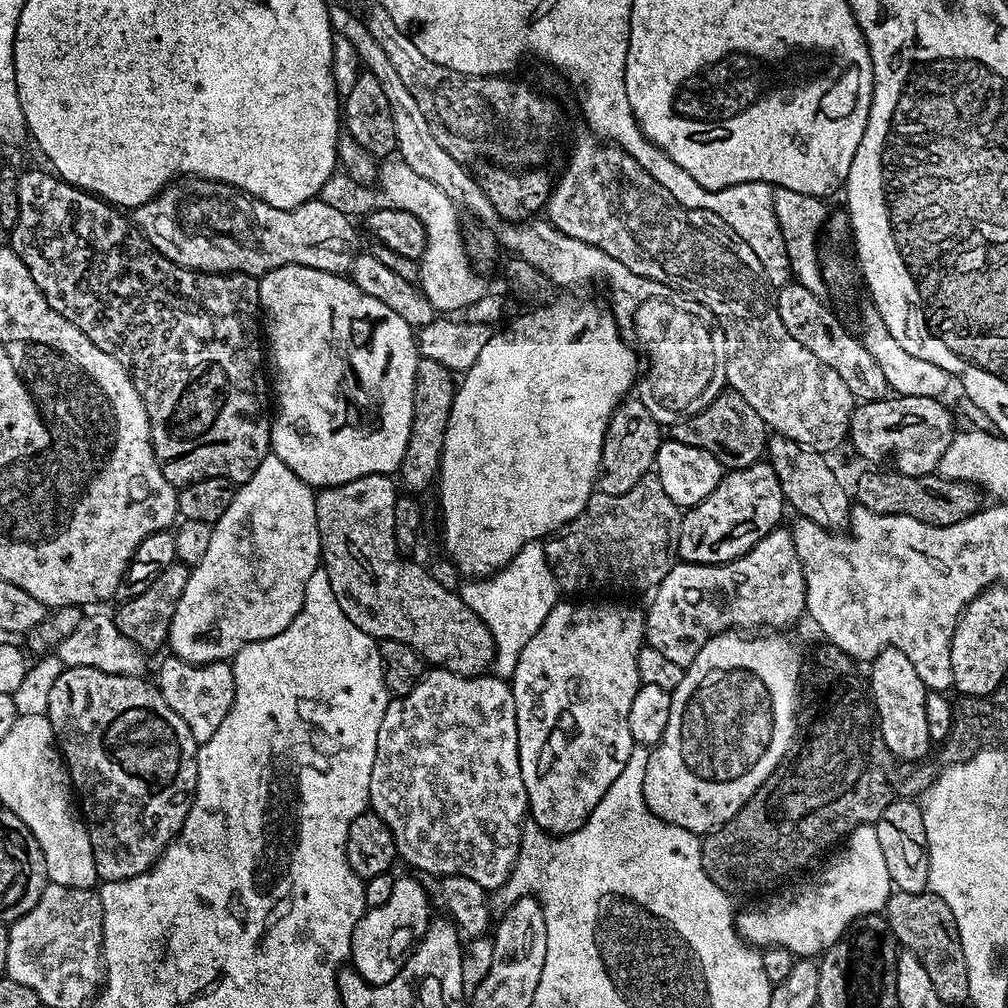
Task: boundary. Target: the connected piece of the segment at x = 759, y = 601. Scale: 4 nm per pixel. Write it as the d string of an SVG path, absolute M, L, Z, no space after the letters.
M777 526L749 552L731 560L729 564L673 564L652 597L652 605L646 608L644 617L647 647L658 650L664 657L671 658L686 669L690 662L694 662L694 658L698 658L698 650L702 650L702 646L706 646L706 642L710 642L710 638L720 632L784 630L787 624L794 623L800 615L803 617L806 612L806 578L802 574L802 562L798 562L798 550L794 550L791 531L787 527Z

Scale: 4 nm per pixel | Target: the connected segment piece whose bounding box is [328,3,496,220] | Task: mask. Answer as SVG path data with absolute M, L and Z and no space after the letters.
M335 3L329 7L328 17L332 23L333 33L346 38L346 42L350 42L356 53L360 55L363 67L370 74L374 74L374 78L378 78L378 83L381 84L382 91L386 94L386 102L390 102L390 114L394 118L396 152L399 159L403 160L406 166L410 166L410 170L420 174L422 178L434 182L434 186L438 186L438 190L442 190L442 194L446 194L446 198L450 198L453 204L459 206L463 211L465 208L466 211L473 212L480 220L493 219L496 211L490 198L486 198L486 194L480 189L479 179L474 178L473 173L471 176L464 169L465 165L461 161L450 158L450 154L446 154L446 150L442 150L442 145L438 143L438 138L434 138L434 133L431 132L426 118L422 115L422 110L418 107L418 102L414 102L410 90L406 90L402 77L394 71L389 56L382 51L382 46L378 46L378 42L374 42L374 34L370 34L367 23L361 17L359 20L354 13L347 12L342 5L335 5Z

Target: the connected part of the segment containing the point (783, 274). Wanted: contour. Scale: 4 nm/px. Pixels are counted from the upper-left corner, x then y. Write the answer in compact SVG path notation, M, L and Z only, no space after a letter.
M624 128L622 132L616 132L611 143L617 144L619 140L624 140L640 156L638 166L648 164L646 174L656 172L654 182L672 180L672 188L680 188L680 201L686 207L717 208L722 222L726 222L726 226L730 226L730 230L734 230L734 234L738 238L742 238L742 242L746 242L746 246L750 246L750 250L754 250L754 254L758 254L758 262L762 262L766 278L773 289L785 288L790 283L793 279L792 267L790 258L786 254L786 242L782 238L778 218L774 214L774 198L772 197L774 189L771 184L750 182L722 190L710 190L706 186L693 184L692 180L680 180L680 172L672 172L672 160L669 160L668 155L658 146L651 144L643 134L638 134L638 138L634 138L630 134L630 130Z

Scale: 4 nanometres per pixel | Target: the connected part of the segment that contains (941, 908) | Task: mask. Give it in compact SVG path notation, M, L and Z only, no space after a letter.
M928 890L918 894L893 891L888 898L886 919L897 945L913 952L918 962L926 966L926 974L934 990L938 990L938 998L950 1006L965 1003L970 990L970 974L966 974L966 958L962 954L962 942L958 938L958 926L950 906Z

